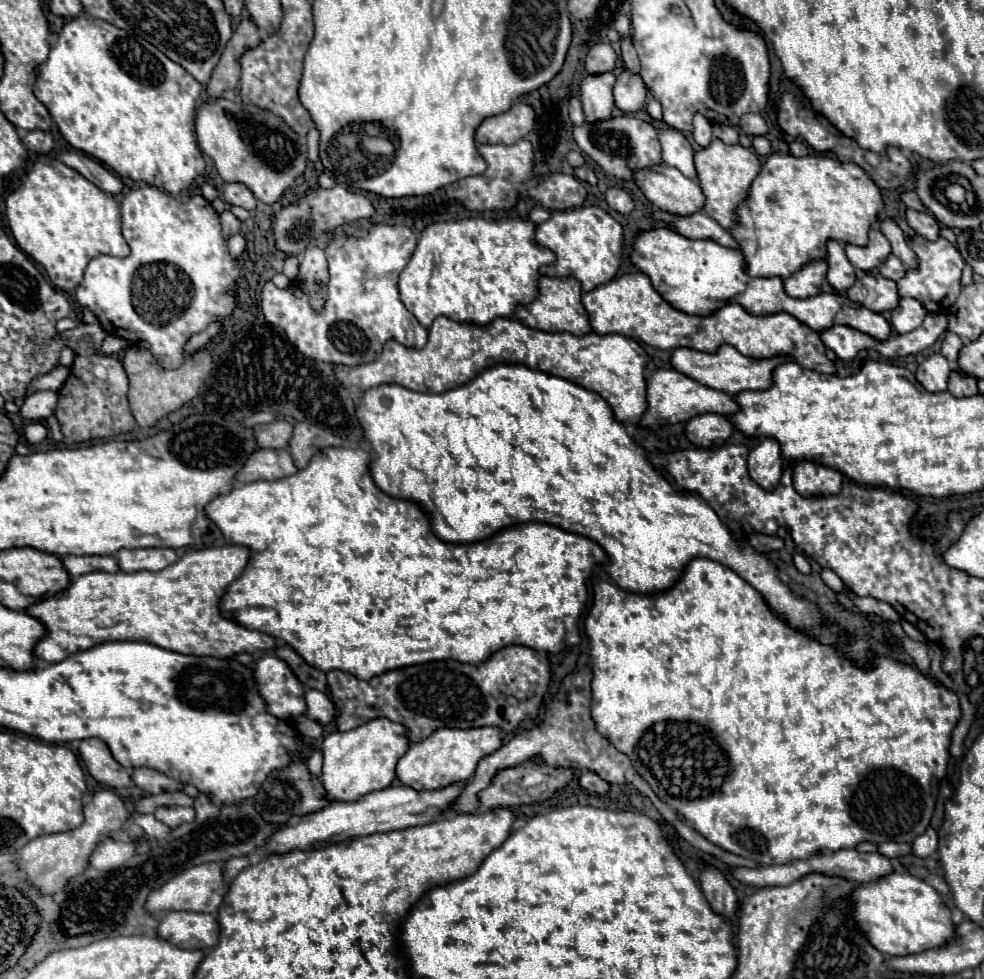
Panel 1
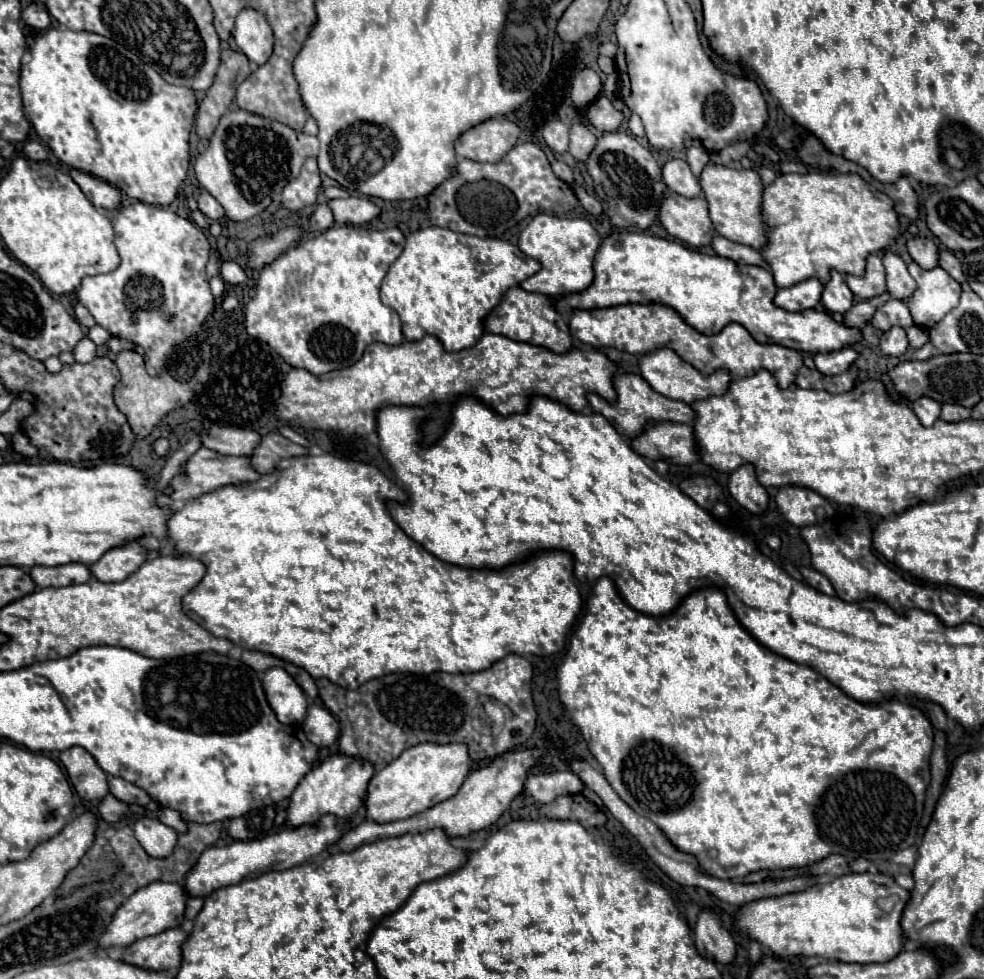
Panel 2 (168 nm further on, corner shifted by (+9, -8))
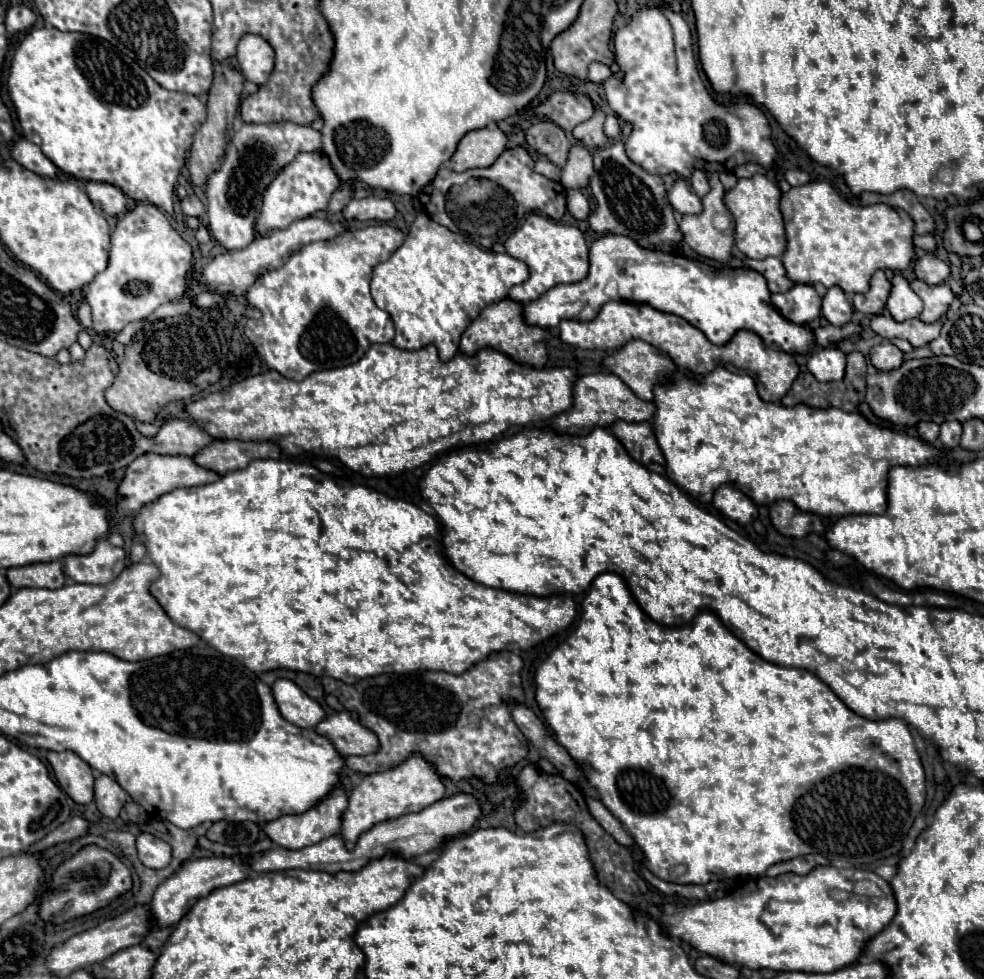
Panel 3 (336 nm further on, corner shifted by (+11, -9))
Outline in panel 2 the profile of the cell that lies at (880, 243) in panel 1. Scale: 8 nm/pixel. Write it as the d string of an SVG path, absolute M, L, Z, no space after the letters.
M870 255L870 257L868 257L864 277L846 275L844 279L846 279L850 291L852 291L858 299L872 299L872 297L882 295L882 293L886 291L886 273L884 273L882 259L880 259L878 255Z

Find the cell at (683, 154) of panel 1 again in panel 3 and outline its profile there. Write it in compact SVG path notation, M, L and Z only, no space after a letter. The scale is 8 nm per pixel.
M676 178L676 182L668 190L668 200L670 200L672 208L678 210L680 214L696 214L702 208L700 198L696 196L694 188L690 186L690 182L686 178Z

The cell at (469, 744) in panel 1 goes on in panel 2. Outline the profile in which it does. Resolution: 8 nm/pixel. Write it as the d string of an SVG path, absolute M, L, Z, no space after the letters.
M418 743L406 751L384 769L380 769L368 783L364 805L366 817L376 823L390 823L398 819L408 819L420 811L434 807L436 803L458 793L460 785L470 773L468 747L462 743Z

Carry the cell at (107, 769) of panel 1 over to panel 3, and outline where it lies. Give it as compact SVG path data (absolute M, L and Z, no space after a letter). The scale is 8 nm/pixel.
M72 750L48 752L48 762L60 788L64 788L64 792L76 804L90 804L94 800L92 768L78 754L74 754Z

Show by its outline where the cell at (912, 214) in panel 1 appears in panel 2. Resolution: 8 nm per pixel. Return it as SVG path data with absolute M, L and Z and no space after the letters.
M912 237L908 241L908 253L914 263L918 263L922 269L934 269L938 265L938 247L932 243L932 239L926 237Z

